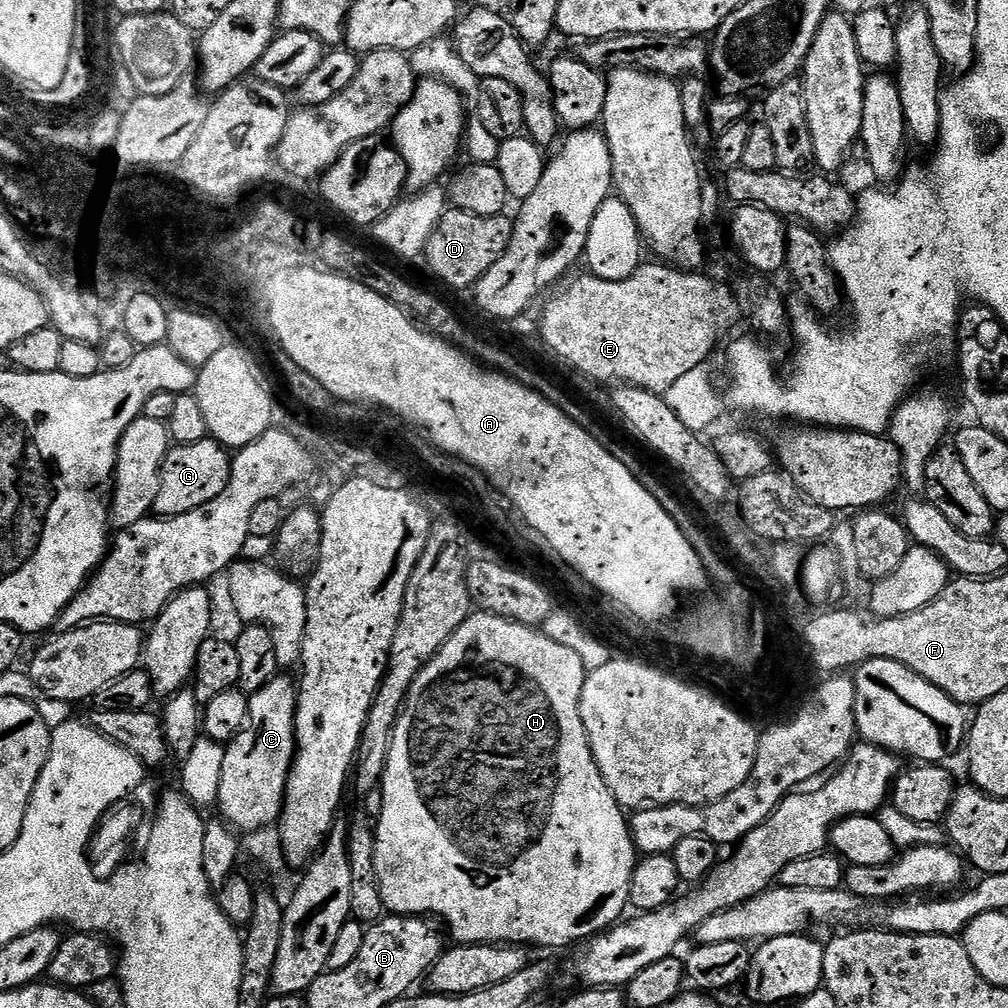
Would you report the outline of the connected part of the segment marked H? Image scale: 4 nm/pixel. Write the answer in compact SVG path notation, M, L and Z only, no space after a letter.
M479 610L473 611L468 620L462 622L462 626L458 626L455 634L438 650L436 657L422 669L408 691L404 708L401 710L398 722L392 731L390 754L388 755L382 781L384 797L380 800L380 821L375 821L374 824L378 886L382 894L382 902L389 913L397 916L423 916L428 918L441 916L448 923L448 928L452 931L453 941L456 944L510 944L513 946L533 946L532 944L537 944L540 948L564 948L567 944L578 943L579 940L585 939L584 941L587 941L589 938L595 938L600 933L608 931L625 915L625 913L623 914L624 907L627 909L630 904L630 886L632 885L632 875L638 863L638 853L636 844L632 841L629 817L626 815L625 809L621 808L618 801L614 798L610 786L606 786L606 782L596 765L592 746L588 741L588 734L582 720L582 710L580 709L585 675L586 669L582 658L578 654L574 654L574 650L570 650L566 646L551 640L539 627L531 624L519 624L517 620L507 620L501 616L495 616L489 612L481 612Z

